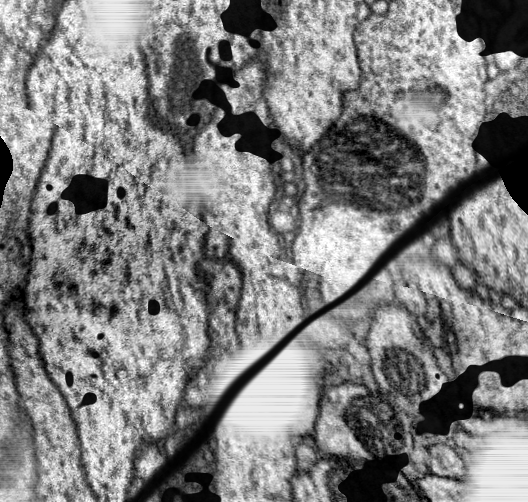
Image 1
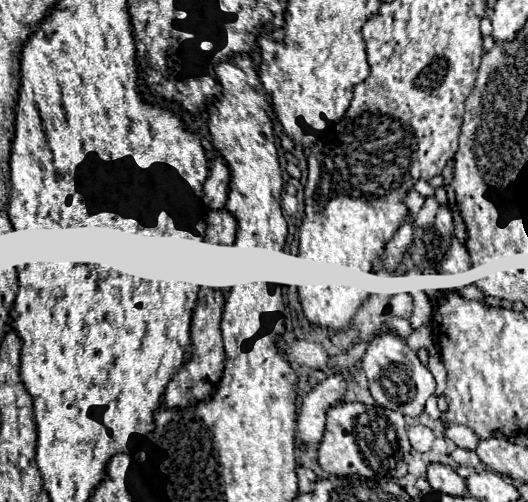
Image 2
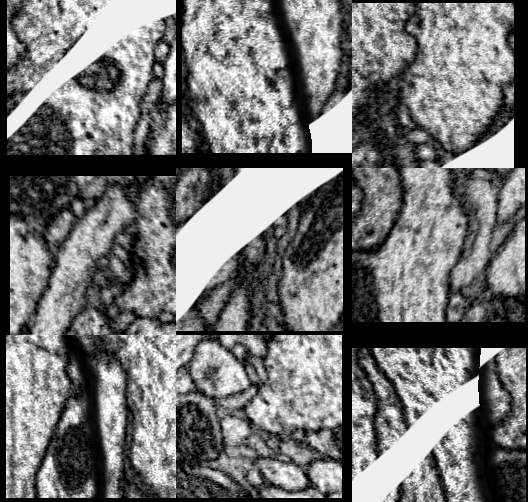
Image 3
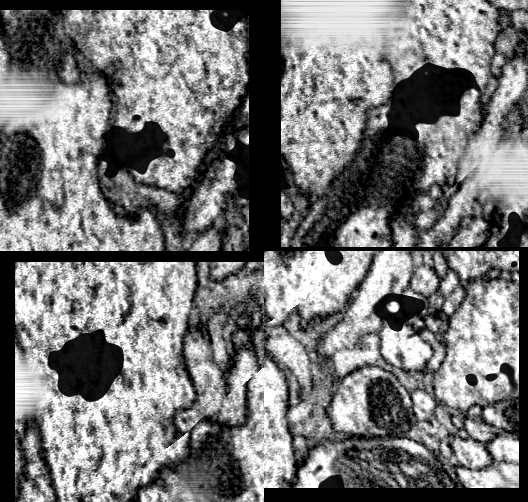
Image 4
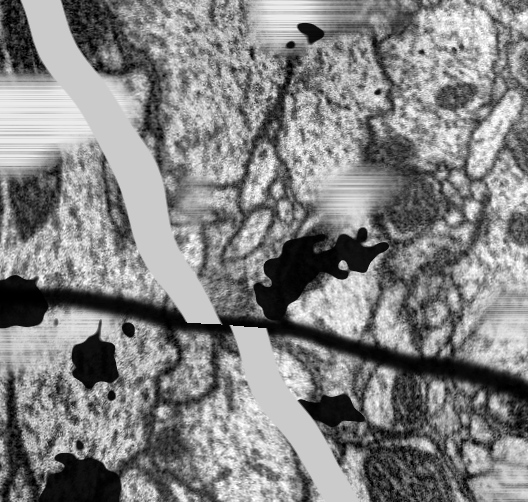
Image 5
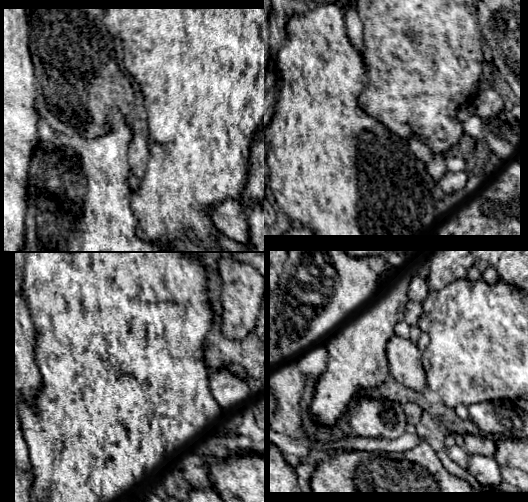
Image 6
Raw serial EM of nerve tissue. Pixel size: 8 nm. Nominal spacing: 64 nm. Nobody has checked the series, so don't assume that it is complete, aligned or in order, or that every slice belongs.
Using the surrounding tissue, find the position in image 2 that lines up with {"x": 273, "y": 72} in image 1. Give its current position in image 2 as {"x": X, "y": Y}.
{"x": 276, "y": 65}

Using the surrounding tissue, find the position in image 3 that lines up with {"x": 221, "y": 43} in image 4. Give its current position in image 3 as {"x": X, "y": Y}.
{"x": 383, "y": 11}

